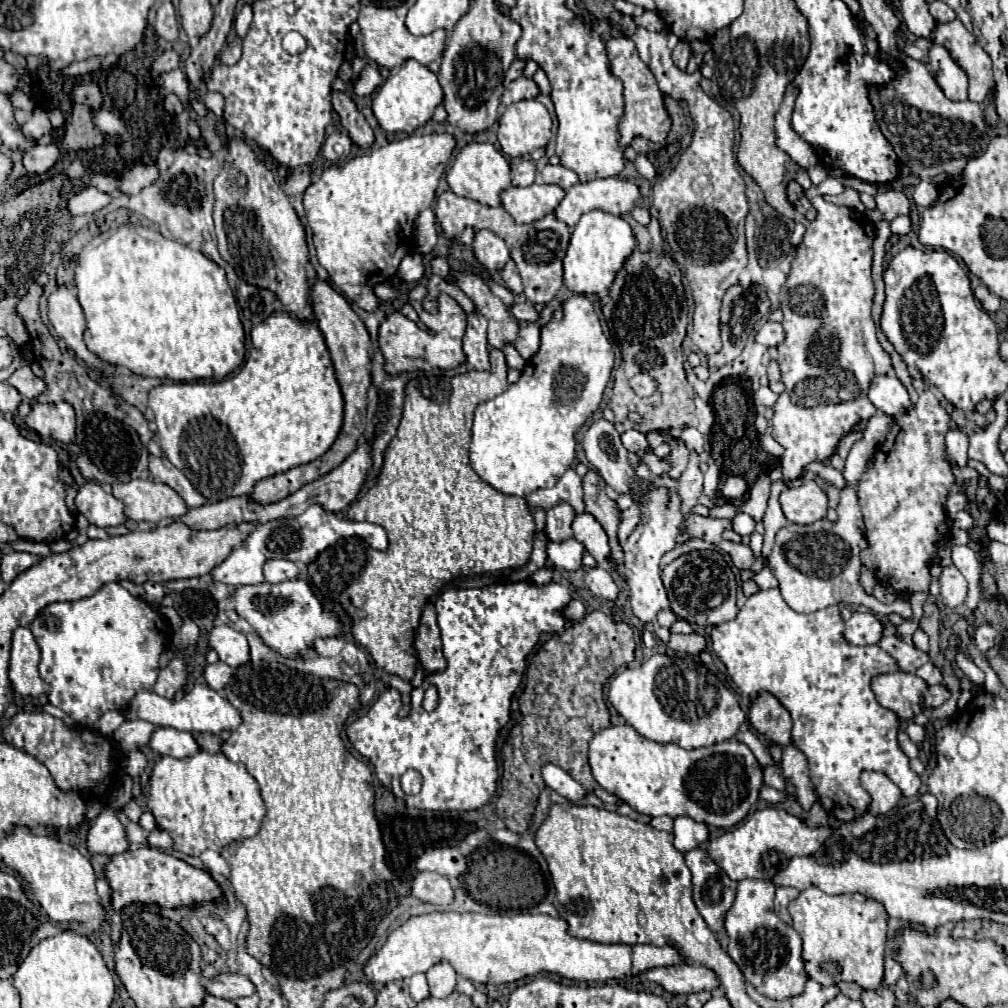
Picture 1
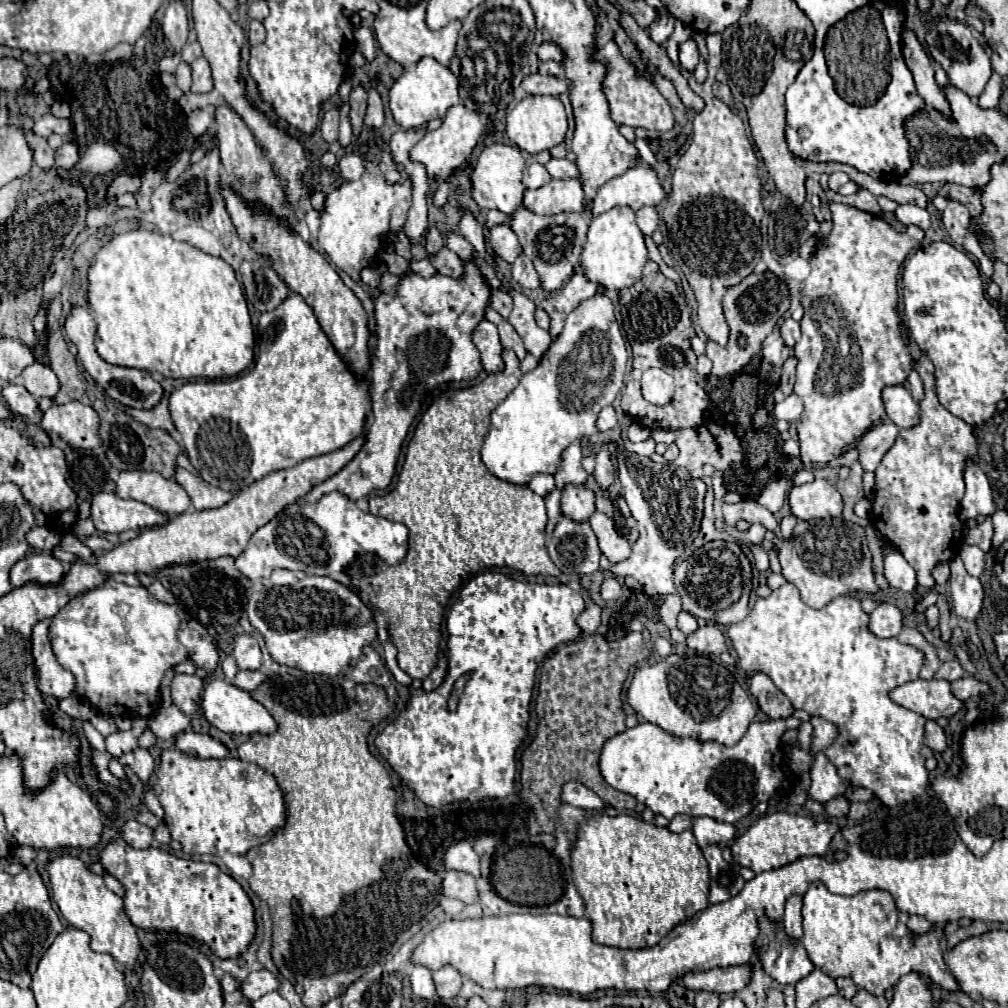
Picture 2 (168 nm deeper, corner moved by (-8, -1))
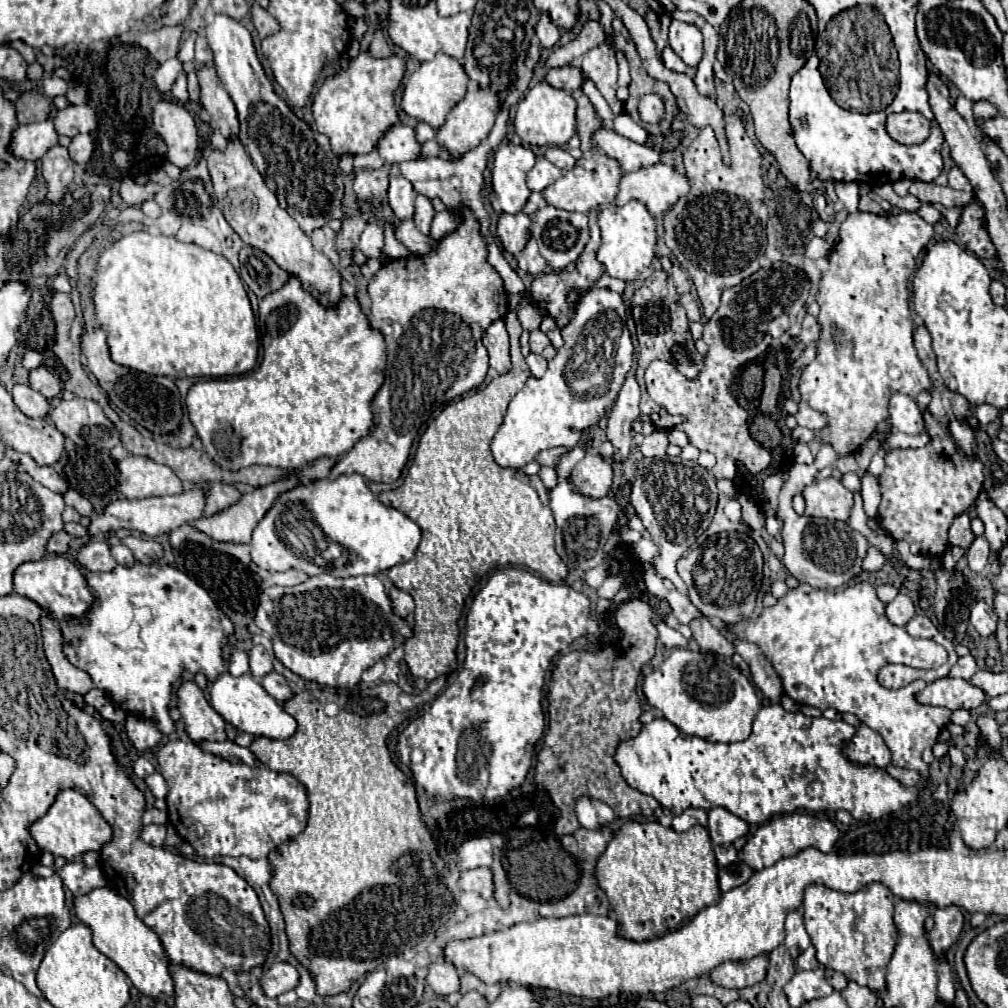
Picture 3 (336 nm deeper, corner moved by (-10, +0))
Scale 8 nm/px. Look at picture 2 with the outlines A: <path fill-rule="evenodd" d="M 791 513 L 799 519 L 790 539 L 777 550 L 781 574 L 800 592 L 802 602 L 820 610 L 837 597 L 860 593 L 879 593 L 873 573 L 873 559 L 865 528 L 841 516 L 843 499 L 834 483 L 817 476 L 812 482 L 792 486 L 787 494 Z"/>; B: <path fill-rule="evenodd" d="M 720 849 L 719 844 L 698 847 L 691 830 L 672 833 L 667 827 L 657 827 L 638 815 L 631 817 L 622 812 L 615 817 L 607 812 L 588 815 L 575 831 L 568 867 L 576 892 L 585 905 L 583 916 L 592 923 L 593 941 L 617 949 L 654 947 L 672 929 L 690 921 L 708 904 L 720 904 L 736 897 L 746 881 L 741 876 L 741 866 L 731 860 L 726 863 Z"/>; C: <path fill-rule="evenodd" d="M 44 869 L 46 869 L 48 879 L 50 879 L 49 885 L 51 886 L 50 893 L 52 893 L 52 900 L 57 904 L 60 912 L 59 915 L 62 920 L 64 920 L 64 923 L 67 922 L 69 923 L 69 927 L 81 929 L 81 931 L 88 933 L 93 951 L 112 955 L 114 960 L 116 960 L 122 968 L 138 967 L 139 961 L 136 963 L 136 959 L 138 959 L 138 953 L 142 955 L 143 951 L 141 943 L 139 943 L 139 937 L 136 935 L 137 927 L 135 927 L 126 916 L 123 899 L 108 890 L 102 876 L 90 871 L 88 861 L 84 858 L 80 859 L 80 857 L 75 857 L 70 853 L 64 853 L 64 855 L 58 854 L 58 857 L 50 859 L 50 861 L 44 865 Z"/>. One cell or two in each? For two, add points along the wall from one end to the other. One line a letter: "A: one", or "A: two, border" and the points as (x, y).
A: two, border (841, 517), (827, 517), (810, 521), (799, 520)
B: two, border (701, 848), (701, 855), (707, 862), (708, 868), (707, 900), (709, 903)
C: one

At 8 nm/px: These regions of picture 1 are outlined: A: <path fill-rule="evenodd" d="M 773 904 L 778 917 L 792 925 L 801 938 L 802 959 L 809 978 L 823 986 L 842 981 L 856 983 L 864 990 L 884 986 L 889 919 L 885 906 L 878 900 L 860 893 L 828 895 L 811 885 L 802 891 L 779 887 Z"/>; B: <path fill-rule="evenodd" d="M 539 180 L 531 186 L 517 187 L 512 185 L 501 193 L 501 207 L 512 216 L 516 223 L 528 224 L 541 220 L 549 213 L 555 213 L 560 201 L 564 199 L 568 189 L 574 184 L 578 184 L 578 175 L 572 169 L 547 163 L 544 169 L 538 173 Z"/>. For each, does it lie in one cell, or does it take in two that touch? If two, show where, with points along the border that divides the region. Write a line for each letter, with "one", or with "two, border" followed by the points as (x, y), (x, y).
A: two, border (800, 891), (787, 906), (787, 912), (792, 920), (792, 924)
B: two, border (539, 181), (555, 183), (566, 191)

